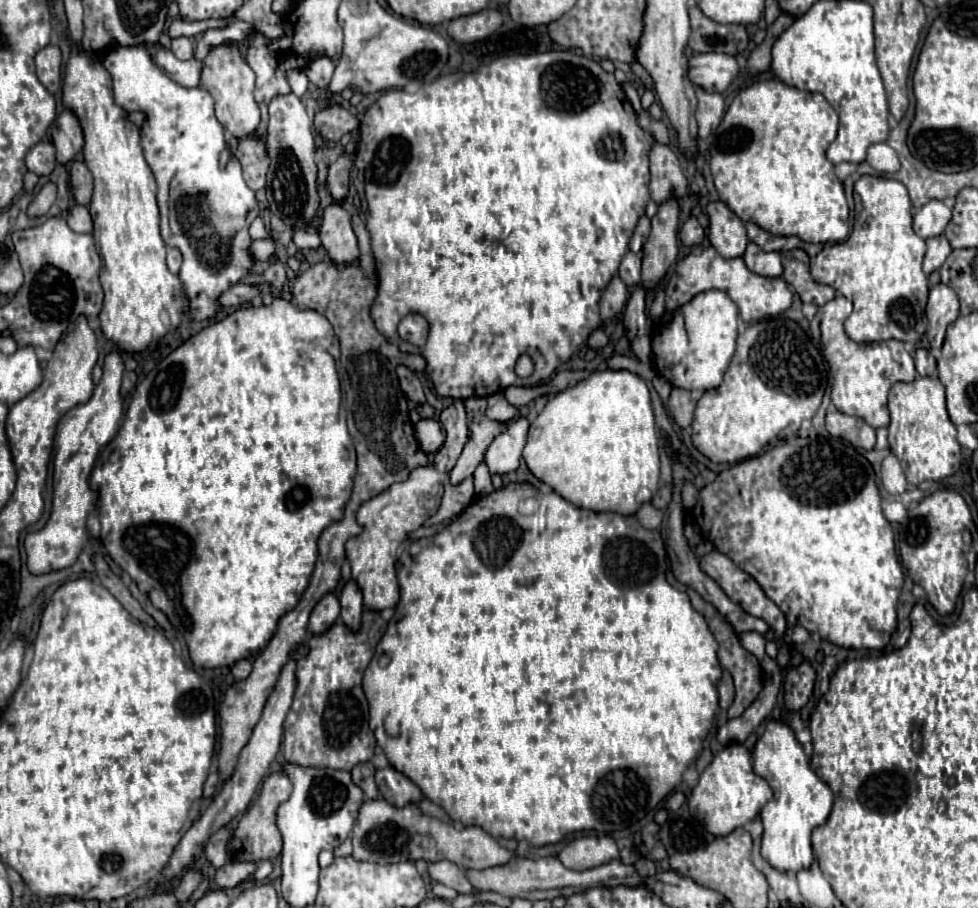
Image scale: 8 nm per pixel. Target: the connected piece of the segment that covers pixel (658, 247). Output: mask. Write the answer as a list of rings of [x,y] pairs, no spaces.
[[[674,194],[658,206],[656,216],[652,218],[650,236],[642,248],[642,280],[644,288],[652,288],[670,268],[678,256],[678,200]]]

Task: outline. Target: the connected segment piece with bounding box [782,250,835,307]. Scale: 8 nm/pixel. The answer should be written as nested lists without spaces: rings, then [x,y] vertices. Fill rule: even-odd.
[[[804,250],[782,254],[784,280],[796,290],[803,303],[814,303],[821,307],[834,299],[835,290],[826,284],[817,283],[810,274],[809,256]]]

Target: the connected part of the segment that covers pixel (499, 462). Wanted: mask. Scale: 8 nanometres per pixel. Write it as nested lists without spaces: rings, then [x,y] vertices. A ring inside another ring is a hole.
[[[516,418],[508,422],[506,430],[494,438],[484,458],[492,474],[506,474],[518,468],[522,448],[526,444],[526,432],[528,432],[526,418]]]

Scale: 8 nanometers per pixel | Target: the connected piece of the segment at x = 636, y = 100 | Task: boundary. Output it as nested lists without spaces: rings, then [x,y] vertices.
[[[627,82],[623,85],[624,92],[632,107],[636,112],[642,110],[641,98],[637,92],[637,90],[631,85],[631,83]]]

